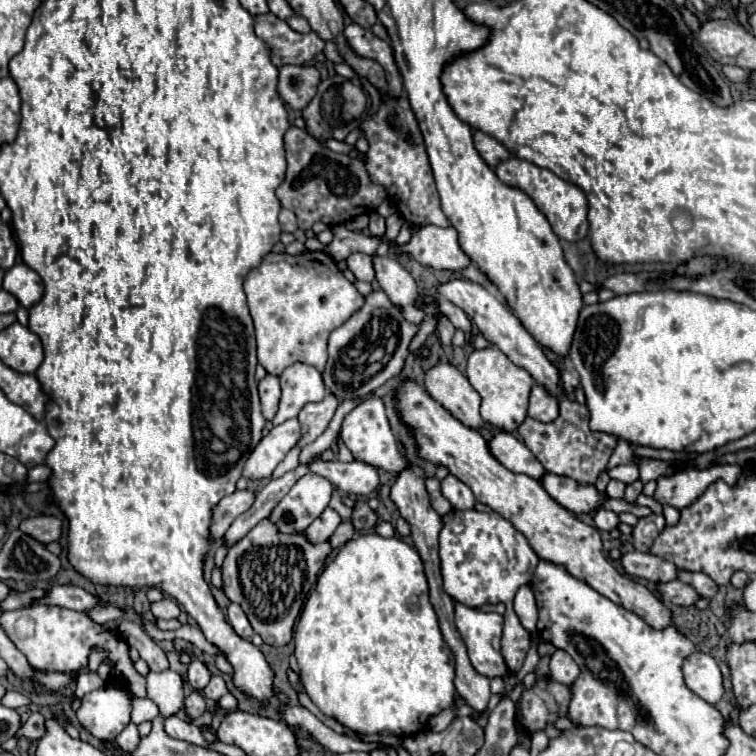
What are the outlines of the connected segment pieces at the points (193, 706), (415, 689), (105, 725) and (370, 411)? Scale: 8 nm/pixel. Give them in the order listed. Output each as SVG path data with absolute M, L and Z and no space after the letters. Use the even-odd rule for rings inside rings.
M193 691L187 699L185 699L185 713L189 719L197 719L205 713L205 699L201 693Z
M369 533L369 535L359 535L357 539L347 541L341 551L337 553L337 557L325 565L325 569L321 571L317 585L315 585L315 593L311 593L305 601L305 607L301 611L301 617L295 625L295 657L301 669L301 681L305 687L305 693L311 697L311 701L327 715L337 719L341 725L357 731L357 733L389 733L395 737L405 737L405 735L413 735L419 729L425 731L429 725L429 719L437 713L441 713L443 709L451 707L455 701L455 665L451 663L451 651L443 641L439 623L437 623L437 615L429 603L429 587L427 587L427 579L423 573L423 561L419 557L419 553L407 545L405 541L397 539L397 537L381 537L377 533ZM411 601L417 601L417 609L409 609Z
M107 683L81 697L77 721L97 739L113 741L129 723L133 695L127 687Z
M369 397L365 399L361 405L357 405L345 419L341 425L341 439L347 445L347 449L355 455L355 459L369 463L375 469L383 469L383 471L393 471L399 473L401 469L405 469L407 461L403 459L397 439L391 433L387 415L385 415L385 407L383 401L379 397Z

